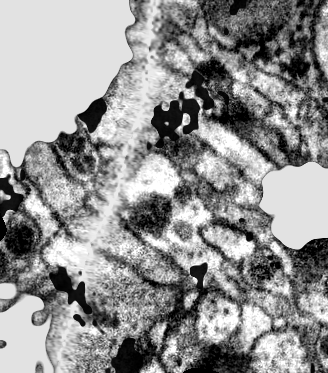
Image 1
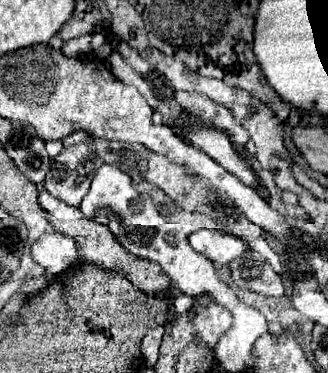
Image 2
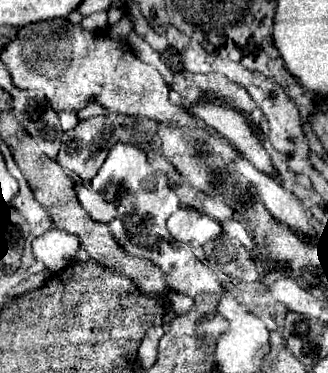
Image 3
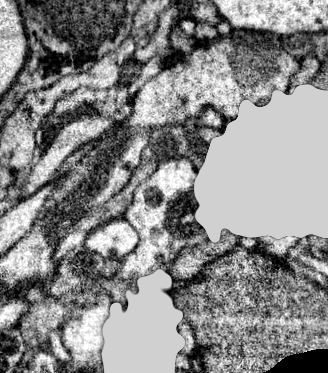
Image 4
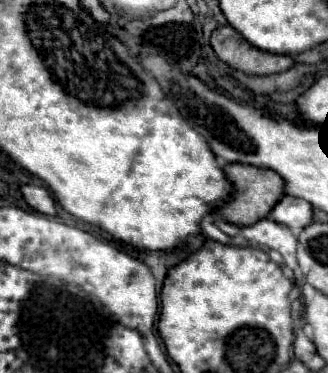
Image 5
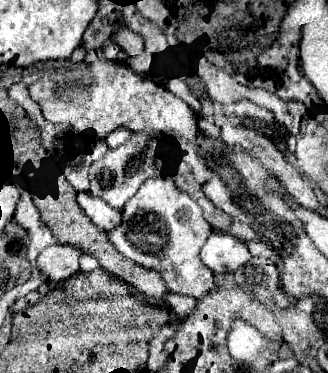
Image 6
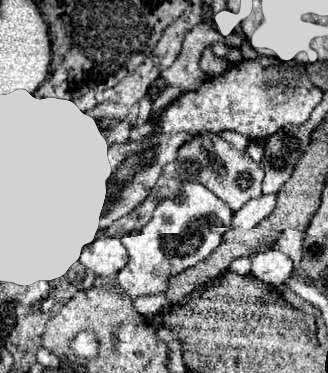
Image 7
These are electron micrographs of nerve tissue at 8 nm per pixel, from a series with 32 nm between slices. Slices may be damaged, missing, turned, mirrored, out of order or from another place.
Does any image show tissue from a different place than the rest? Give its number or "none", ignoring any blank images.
5

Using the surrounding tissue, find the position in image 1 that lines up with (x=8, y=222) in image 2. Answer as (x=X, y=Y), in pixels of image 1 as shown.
(x=18, y=221)

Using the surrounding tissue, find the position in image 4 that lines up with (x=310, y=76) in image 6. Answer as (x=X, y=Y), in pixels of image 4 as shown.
(x=17, y=67)

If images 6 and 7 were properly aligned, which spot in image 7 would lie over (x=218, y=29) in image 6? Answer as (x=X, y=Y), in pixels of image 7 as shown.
(x=109, y=26)

